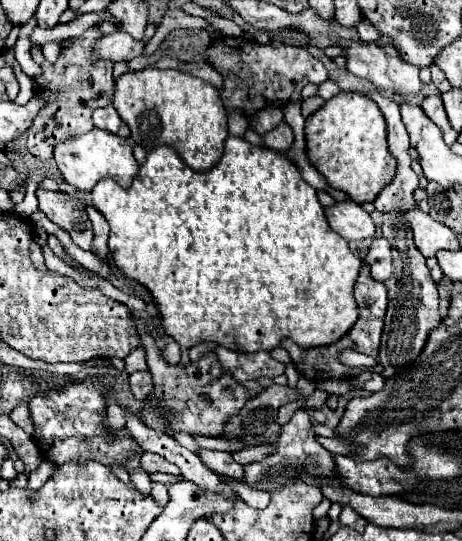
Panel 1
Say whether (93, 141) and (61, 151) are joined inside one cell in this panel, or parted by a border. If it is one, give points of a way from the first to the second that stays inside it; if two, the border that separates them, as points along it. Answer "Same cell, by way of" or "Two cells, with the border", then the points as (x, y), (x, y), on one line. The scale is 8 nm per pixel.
Same cell, by way of (77, 147)

